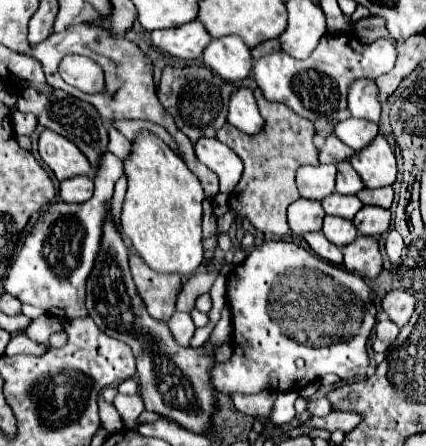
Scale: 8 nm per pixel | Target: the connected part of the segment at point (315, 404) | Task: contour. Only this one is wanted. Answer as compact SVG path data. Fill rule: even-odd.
M298 397L294 403L294 409L296 409L298 415L304 409L308 409L312 415L324 417L324 415L328 415L332 411L332 403L326 397L316 397L316 399L302 399L302 397Z

